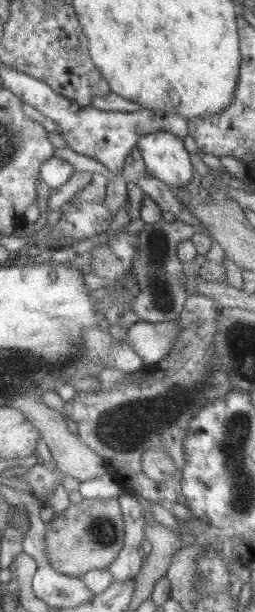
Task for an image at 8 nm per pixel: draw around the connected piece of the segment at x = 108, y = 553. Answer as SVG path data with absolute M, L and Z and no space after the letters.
M116 497L82 499L54 513L52 520L45 524L45 556L53 570L81 578L90 570L106 569L117 558L124 537L123 517Z

